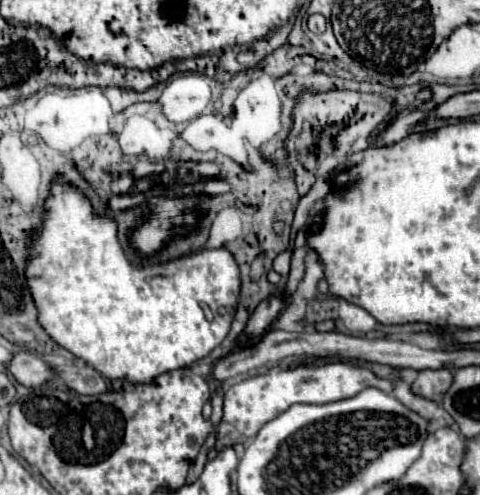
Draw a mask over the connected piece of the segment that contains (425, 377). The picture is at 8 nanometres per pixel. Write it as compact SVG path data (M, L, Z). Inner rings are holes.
M446 368L440 370L422 370L418 374L418 378L412 382L412 390L414 394L422 396L422 398L430 398L432 402L442 402L444 392L450 388L452 384L452 372Z

